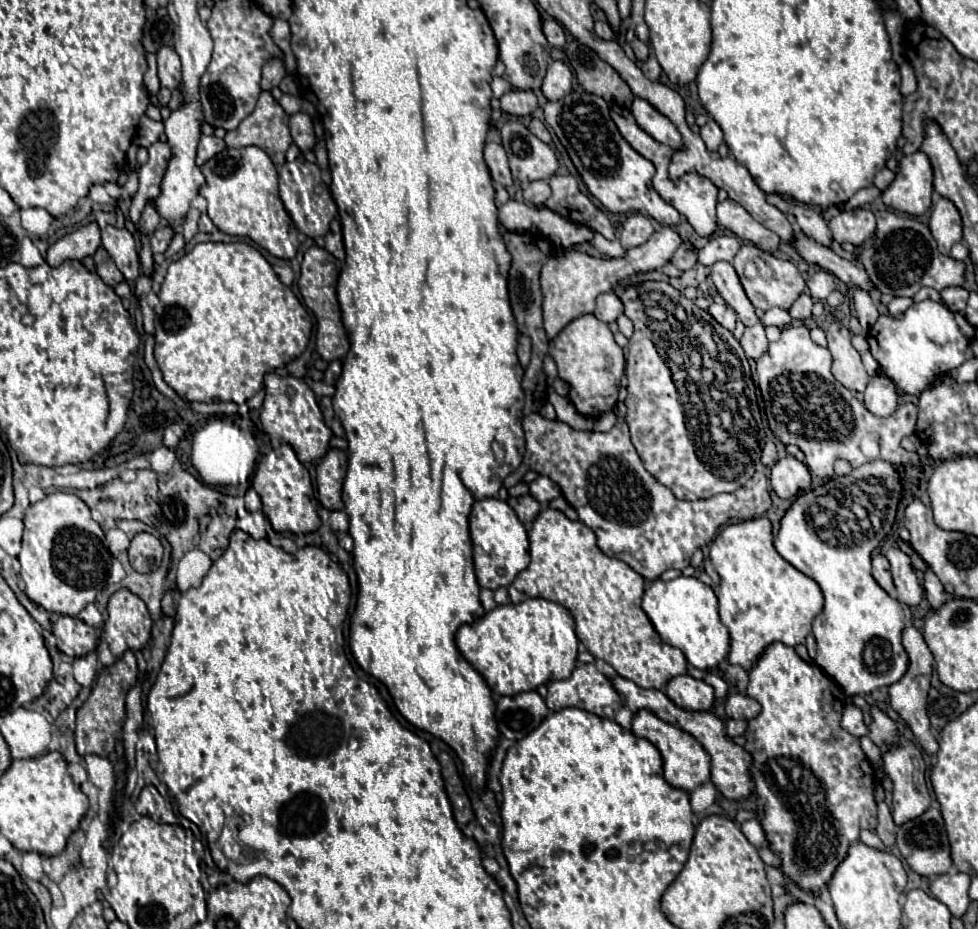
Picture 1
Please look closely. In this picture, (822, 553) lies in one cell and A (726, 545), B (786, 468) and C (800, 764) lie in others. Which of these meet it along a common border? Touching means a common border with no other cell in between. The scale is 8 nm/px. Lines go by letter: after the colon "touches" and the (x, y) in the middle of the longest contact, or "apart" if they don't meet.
A: touches (806, 576)
B: touches (802, 492)
C: touches (830, 677)

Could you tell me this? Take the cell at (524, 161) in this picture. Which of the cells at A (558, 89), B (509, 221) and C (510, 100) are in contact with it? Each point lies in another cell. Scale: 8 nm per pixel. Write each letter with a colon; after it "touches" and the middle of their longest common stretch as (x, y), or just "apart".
A: apart
B: apart
C: touches (515, 117)

